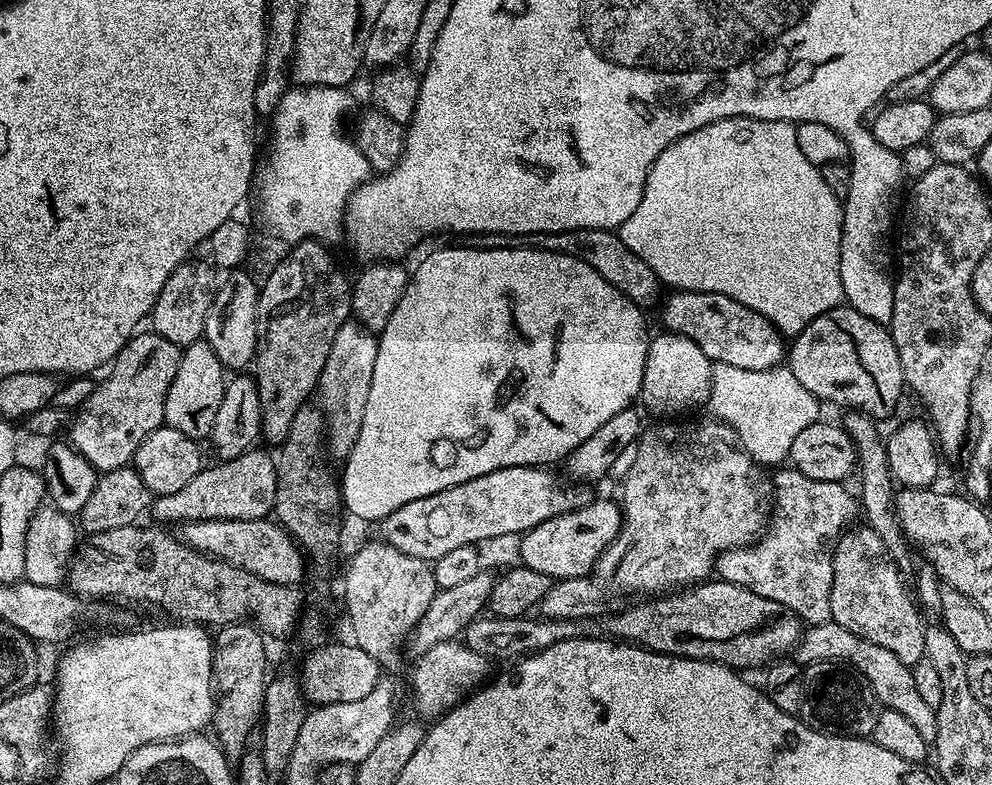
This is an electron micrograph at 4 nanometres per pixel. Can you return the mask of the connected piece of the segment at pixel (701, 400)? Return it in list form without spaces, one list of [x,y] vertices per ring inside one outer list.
[[[663,331],[648,343],[643,367],[639,401],[654,418],[672,418],[674,414],[705,405],[711,394],[713,362],[690,338],[676,332]]]

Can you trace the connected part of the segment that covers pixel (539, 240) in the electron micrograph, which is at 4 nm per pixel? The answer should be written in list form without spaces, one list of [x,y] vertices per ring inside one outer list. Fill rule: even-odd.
[[[579,228],[569,232],[543,232],[510,237],[501,232],[493,232],[483,237],[482,244],[486,248],[541,248],[578,256],[590,266],[594,266],[594,270],[598,270],[598,274],[602,274],[606,282],[613,284],[619,292],[625,292],[635,304],[641,306],[647,306],[662,291],[660,279],[654,274],[654,270],[650,270],[650,266],[646,266],[646,262],[642,262],[642,258],[638,258],[634,250],[624,245],[615,231],[607,228]]]

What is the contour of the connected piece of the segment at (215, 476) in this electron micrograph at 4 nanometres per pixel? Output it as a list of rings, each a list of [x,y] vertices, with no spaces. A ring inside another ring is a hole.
[[[249,450],[237,460],[220,460],[213,468],[201,467],[200,473],[182,490],[156,496],[154,512],[160,520],[263,520],[273,515],[276,506],[276,462],[264,452]]]

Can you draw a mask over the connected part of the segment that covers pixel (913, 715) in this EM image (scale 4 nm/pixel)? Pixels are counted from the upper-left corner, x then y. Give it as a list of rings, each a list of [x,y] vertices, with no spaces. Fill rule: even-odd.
[[[831,622],[814,624],[803,629],[799,643],[794,649],[794,659],[797,664],[847,664],[856,672],[862,673],[866,682],[876,695],[876,701],[884,708],[898,710],[917,728],[918,734],[932,742],[938,733],[938,718],[936,709],[932,708],[918,694],[918,686],[914,686],[914,674],[911,667],[902,662],[895,654],[890,654],[882,646],[846,630],[846,626],[838,626]]]

